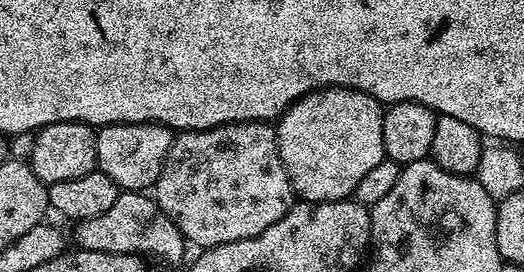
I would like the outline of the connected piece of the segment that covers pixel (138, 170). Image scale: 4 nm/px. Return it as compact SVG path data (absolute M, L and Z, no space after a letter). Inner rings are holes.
M156 122L100 126L97 129L97 169L115 182L118 190L152 190L163 171L174 136L174 130Z

